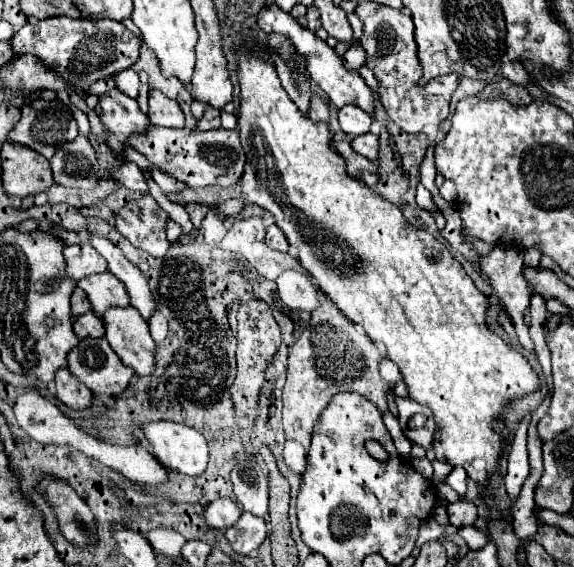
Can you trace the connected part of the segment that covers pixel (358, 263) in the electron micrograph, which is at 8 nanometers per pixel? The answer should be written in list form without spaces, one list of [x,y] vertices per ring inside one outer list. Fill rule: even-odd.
[[[241,52],[239,84],[239,134],[247,154],[245,172],[241,176],[245,200],[273,214],[275,224],[299,252],[297,258],[301,266],[317,280],[317,286],[351,322],[359,324],[373,342],[387,348],[387,356],[403,374],[409,396],[433,410],[437,422],[437,440],[433,444],[437,460],[465,468],[471,480],[487,486],[487,478],[497,468],[501,454],[501,436],[493,430],[491,422],[501,416],[503,404],[509,398],[529,394],[539,386],[537,374],[521,352],[487,330],[487,298],[475,288],[449,248],[437,242],[429,232],[409,228],[397,204],[347,176],[343,158],[333,152],[329,142],[329,126],[313,124],[309,118],[301,116],[283,90],[273,64]]]

